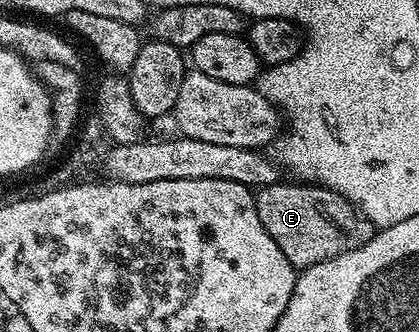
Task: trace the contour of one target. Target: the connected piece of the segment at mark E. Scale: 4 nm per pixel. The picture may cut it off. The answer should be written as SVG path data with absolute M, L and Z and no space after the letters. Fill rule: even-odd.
M310 183L283 184L262 186L254 194L255 211L269 239L273 239L273 243L281 247L281 255L285 255L285 259L289 259L296 270L306 271L337 255L357 251L357 247L365 247L365 243L375 237L376 226L332 189Z

